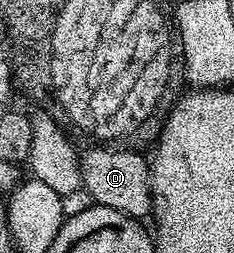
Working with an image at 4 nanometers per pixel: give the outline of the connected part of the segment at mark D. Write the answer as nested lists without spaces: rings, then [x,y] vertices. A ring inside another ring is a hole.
[[[99,148],[82,155],[82,189],[92,203],[125,212],[130,218],[146,219],[152,213],[151,172],[148,159],[134,154],[131,148]]]

